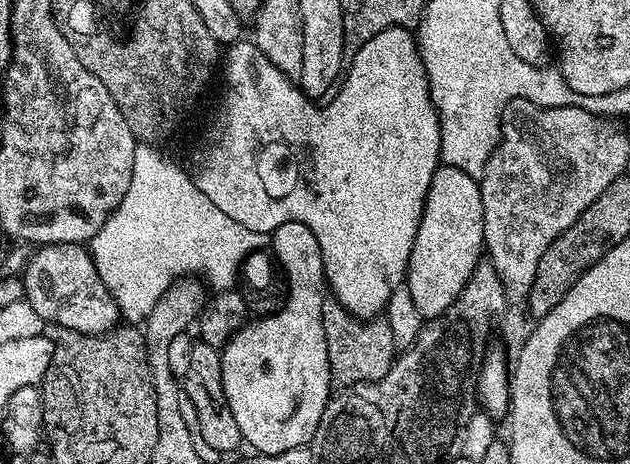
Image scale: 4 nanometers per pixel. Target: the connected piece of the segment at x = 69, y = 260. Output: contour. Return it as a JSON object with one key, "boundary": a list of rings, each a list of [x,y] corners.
{"boundary":[[[59,242],[57,246],[40,246],[37,254],[33,253],[24,263],[22,281],[24,298],[30,308],[41,317],[46,324],[61,326],[61,331],[73,330],[79,334],[106,334],[117,329],[122,315],[116,302],[110,296],[106,284],[98,276],[96,266],[92,262],[91,253],[83,245],[74,242]]]}

